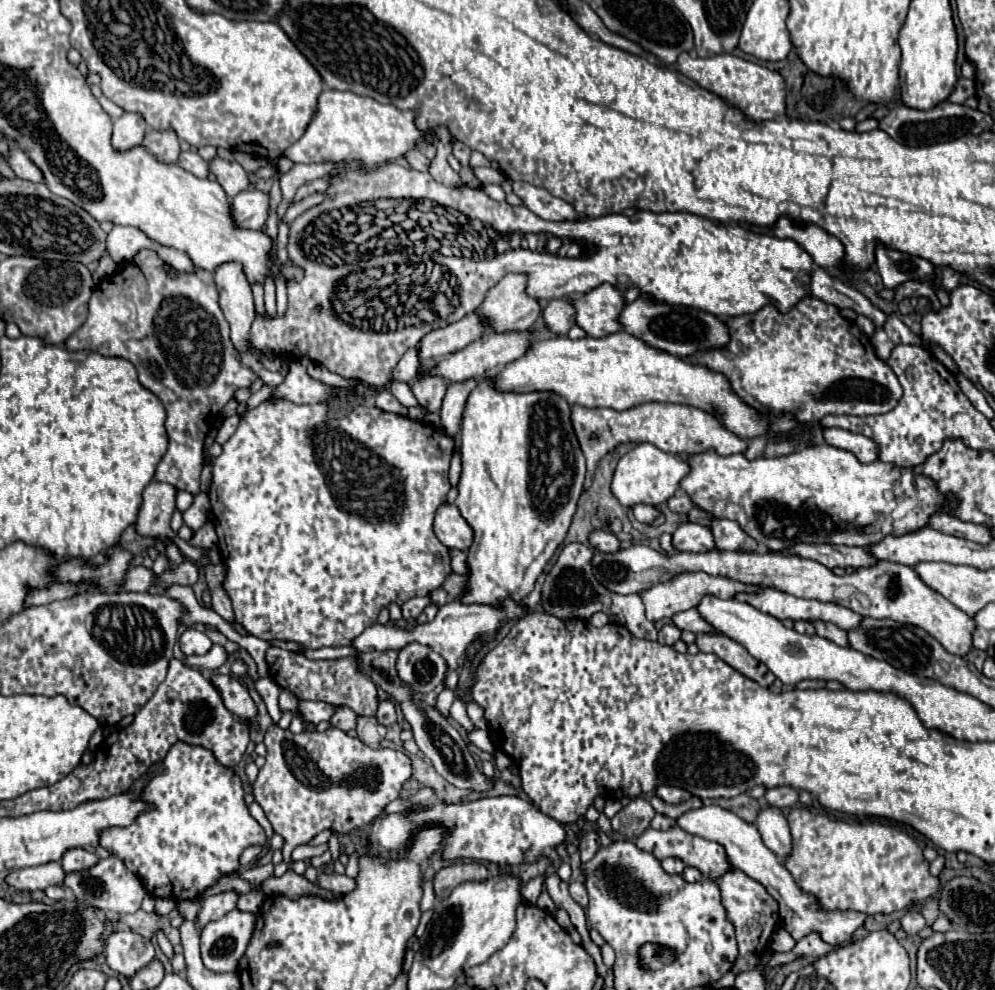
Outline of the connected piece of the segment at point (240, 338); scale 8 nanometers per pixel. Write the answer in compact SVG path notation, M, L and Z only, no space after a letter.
M226 262L214 270L214 282L220 294L220 308L230 324L230 338L236 350L250 344L250 324L254 320L254 302L250 282L244 276L242 264Z

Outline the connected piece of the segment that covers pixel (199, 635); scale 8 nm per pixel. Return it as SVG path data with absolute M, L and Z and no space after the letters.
M186 628L180 636L180 650L186 654L186 656L192 656L192 654L206 654L208 650L212 648L212 642L210 638L204 634L202 628Z

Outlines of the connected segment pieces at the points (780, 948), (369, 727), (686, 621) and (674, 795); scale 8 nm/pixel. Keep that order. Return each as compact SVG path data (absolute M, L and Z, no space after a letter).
M778 928L778 930L772 934L770 946L772 946L774 952L788 952L788 950L794 948L794 944L796 944L794 938L792 938L784 928Z
M358 716L356 730L358 730L358 738L370 748L378 748L378 744L386 736L386 730L384 730L384 726L378 724L376 716Z
M690 608L690 610L686 610L686 612L676 612L676 614L672 616L672 624L676 624L680 630L690 630L690 632L694 632L694 634L698 634L698 632L716 632L716 630L696 612L696 608Z
M658 786L656 794L668 804L678 804L678 802L684 802L690 798L690 794L686 790L676 788L676 786Z

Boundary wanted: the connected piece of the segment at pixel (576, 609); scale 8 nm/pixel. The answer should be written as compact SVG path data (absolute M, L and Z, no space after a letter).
M578 542L562 548L558 560L550 568L550 574L546 574L546 578L544 578L540 610L544 614L556 616L564 622L566 620L588 620L592 614L604 612L608 616L616 616L616 620L620 624L624 624L632 636L638 636L644 640L656 640L658 632L656 632L654 624L644 614L644 604L642 604L640 594L622 596L622 594L616 594L616 592L610 592L608 588L604 588L598 582L598 578L592 574L592 568L590 568L592 556L594 556L594 552L588 546L578 544Z

